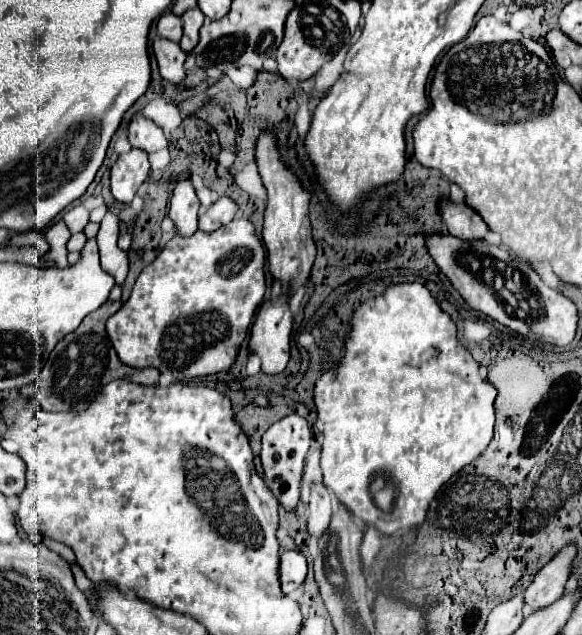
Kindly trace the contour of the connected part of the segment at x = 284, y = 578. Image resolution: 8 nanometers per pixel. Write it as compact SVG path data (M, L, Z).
M299 550L283 552L279 558L279 582L283 594L291 594L297 586L303 584L307 576L307 562Z

